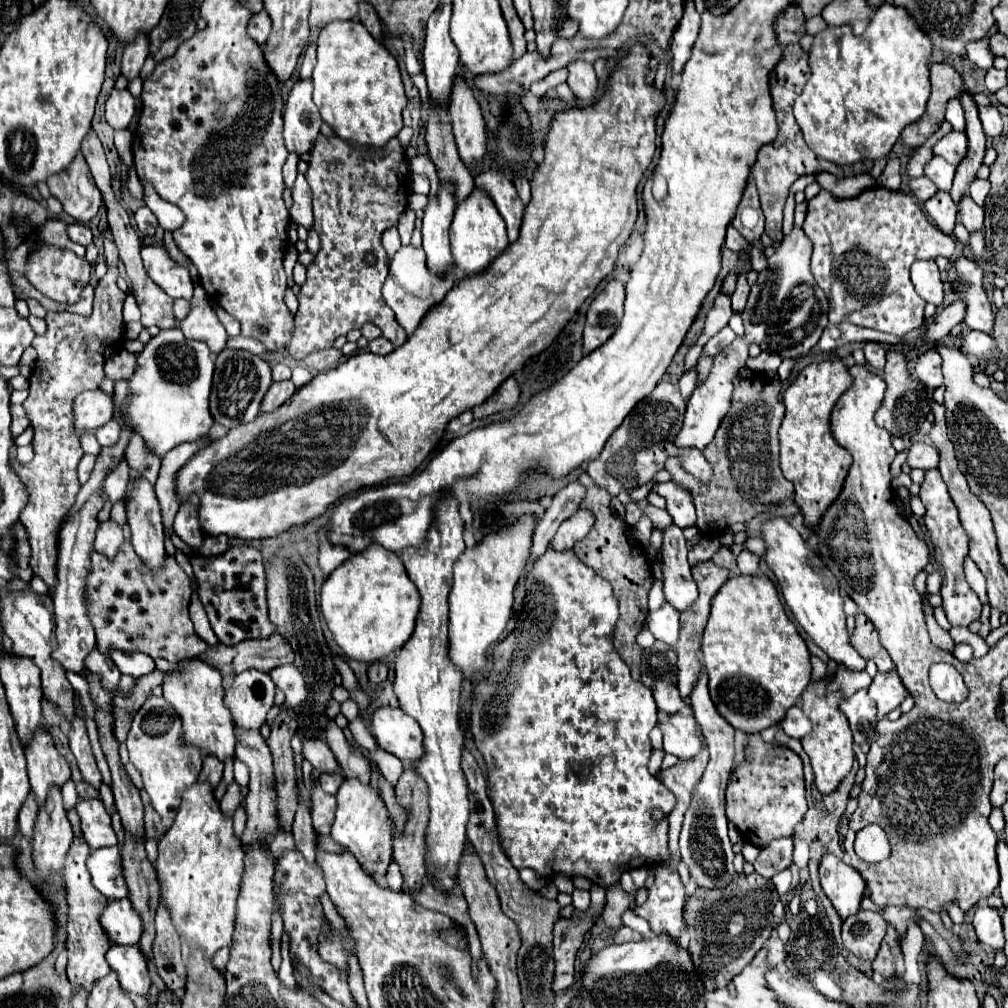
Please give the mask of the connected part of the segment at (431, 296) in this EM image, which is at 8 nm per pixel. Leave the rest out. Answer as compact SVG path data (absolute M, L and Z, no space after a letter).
M407 245L407 247L401 247L391 261L389 277L383 287L383 297L387 305L393 309L397 323L407 331L407 335L411 335L421 323L421 319L427 315L427 311L443 301L443 297L453 287L453 283L455 279L433 279L425 267L423 249L415 249L413 245Z

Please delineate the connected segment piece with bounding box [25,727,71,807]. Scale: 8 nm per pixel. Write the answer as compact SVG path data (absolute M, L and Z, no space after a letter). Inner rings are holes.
M41 727L41 735L37 735L37 743L25 751L27 757L27 771L31 781L31 793L37 805L45 805L47 795L51 789L61 789L69 779L69 765L57 753L51 735L45 727Z

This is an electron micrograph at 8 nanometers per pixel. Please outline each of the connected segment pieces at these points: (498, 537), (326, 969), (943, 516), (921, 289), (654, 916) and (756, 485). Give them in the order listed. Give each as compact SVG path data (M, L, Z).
M533 519L507 525L499 533L487 535L473 549L465 549L455 567L455 583L449 593L449 659L461 669L463 679L485 671L487 651L507 627L513 613L513 589L529 557L533 529Z
M285 851L285 855L277 861L275 867L275 881L279 883L279 903L283 909L283 923L285 931L291 937L291 959L297 959L305 967L311 969L313 975L319 975L325 979L325 993L329 993L333 999L341 1001L343 1005L351 1007L353 999L347 987L347 977L337 971L333 965L323 963L317 955L317 937L319 937L319 927L323 923L323 907L319 903L319 895L325 891L325 881L321 879L321 869L315 865L307 865L303 855L299 851Z
M925 471L925 481L921 483L921 493L919 493L923 505L925 505L925 527L929 529L931 541L935 545L935 559L941 561L943 569L943 585L941 585L941 597L943 597L943 609L953 627L967 627L971 621L979 619L983 603L975 595L975 591L967 585L965 573L963 573L963 559L969 553L969 537L965 529L961 527L957 507L949 499L949 493L945 489L945 483L941 479L941 473L935 471Z
M917 261L911 267L911 281L921 299L933 305L943 303L943 281L935 261Z
M655 865L655 883L649 889L649 899L645 905L635 907L639 917L645 917L651 923L653 933L669 933L675 939L679 937L679 927L683 923L683 905L685 905L685 889L679 881L677 871L669 871L669 867Z
M751 377L751 379L735 379L735 389L733 389L733 407L729 415L721 421L721 427L715 433L715 439L703 449L705 457L709 459L713 467L713 483L699 483L693 479L687 471L681 471L681 465L677 459L669 459L665 463L665 469L671 473L671 481L677 485L685 485L687 491L693 497L693 505L697 509L697 527L703 535L723 535L725 529L733 523L747 523L751 521L757 513L767 511L769 505L783 503L791 493L793 493L793 483L785 479L781 467L779 467L779 427L783 421L785 405L781 401L781 383L771 383L767 377Z

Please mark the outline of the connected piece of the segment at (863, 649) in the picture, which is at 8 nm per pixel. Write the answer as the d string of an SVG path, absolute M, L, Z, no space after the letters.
M857 613L857 617L855 617L855 631L853 631L851 643L861 653L861 657L873 659L877 663L879 671L891 671L895 667L889 653L879 643L877 635L871 635L869 619L865 615L861 615L861 613Z

